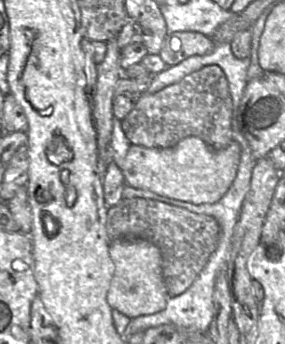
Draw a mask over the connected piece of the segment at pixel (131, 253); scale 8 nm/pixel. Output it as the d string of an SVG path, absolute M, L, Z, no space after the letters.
M141 238L117 239L111 241L109 255L115 270L106 300L112 309L129 318L137 318L155 314L166 307L169 296L162 275L162 256L157 246Z

